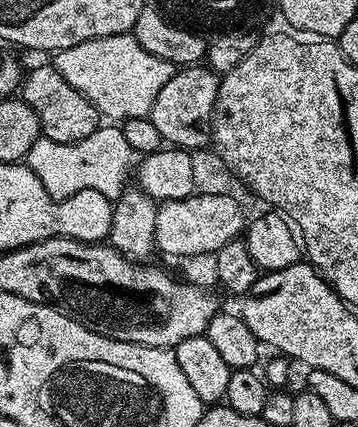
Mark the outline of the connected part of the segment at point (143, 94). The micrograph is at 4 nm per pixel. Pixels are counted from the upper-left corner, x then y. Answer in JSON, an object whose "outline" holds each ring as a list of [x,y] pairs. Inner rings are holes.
{"outline":[[[132,32],[78,42],[78,46],[55,53],[50,63],[62,78],[66,78],[66,82],[70,82],[70,86],[74,86],[74,90],[78,90],[78,94],[86,94],[86,98],[94,102],[101,117],[108,119],[109,116],[112,122],[148,116],[154,106],[154,98],[158,98],[158,90],[162,90],[162,86],[166,86],[178,71],[177,65],[166,62],[166,58],[150,54],[150,50],[146,50]]]}

